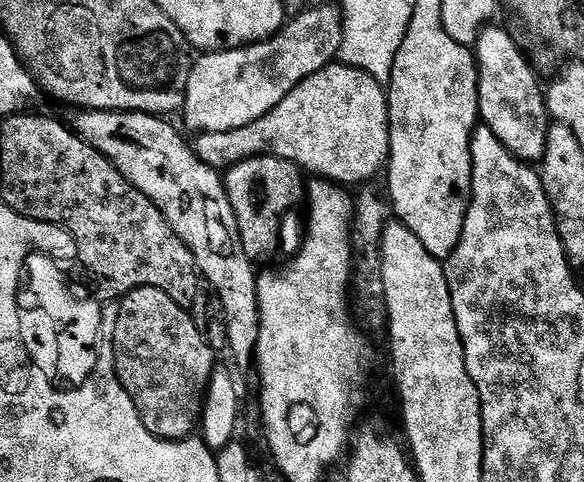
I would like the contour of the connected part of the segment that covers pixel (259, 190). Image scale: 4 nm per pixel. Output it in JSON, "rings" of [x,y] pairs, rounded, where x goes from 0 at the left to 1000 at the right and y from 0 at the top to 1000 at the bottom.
{"rings":[[[433,324],[387,351],[385,380],[420,527],[445,544],[478,515],[478,454],[522,407],[522,365],[502,336],[473,324]]]}

